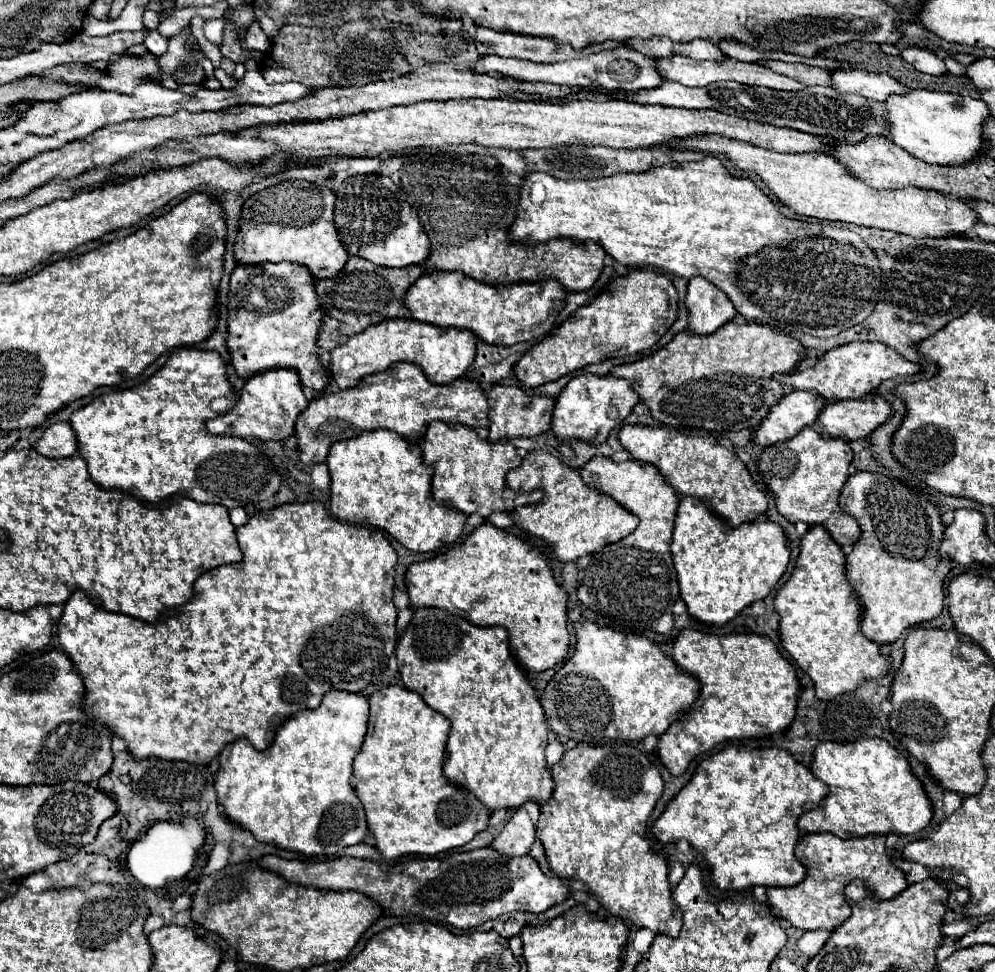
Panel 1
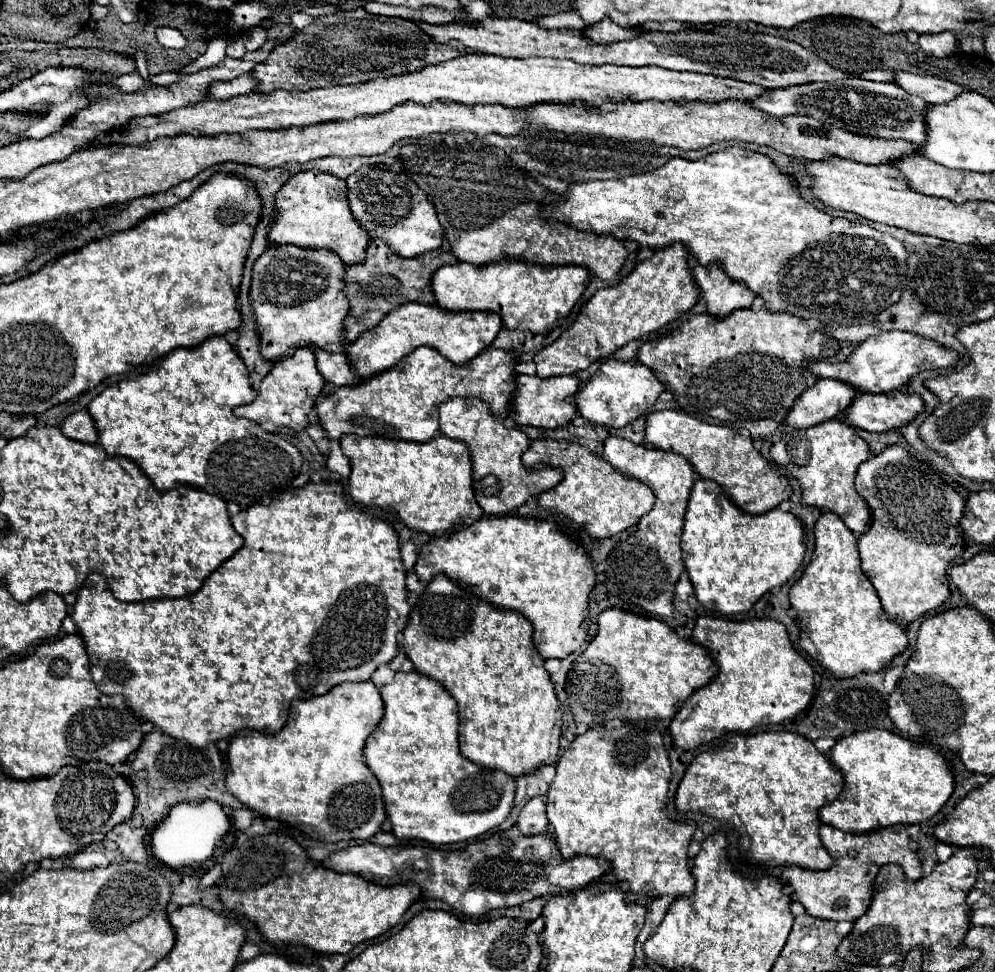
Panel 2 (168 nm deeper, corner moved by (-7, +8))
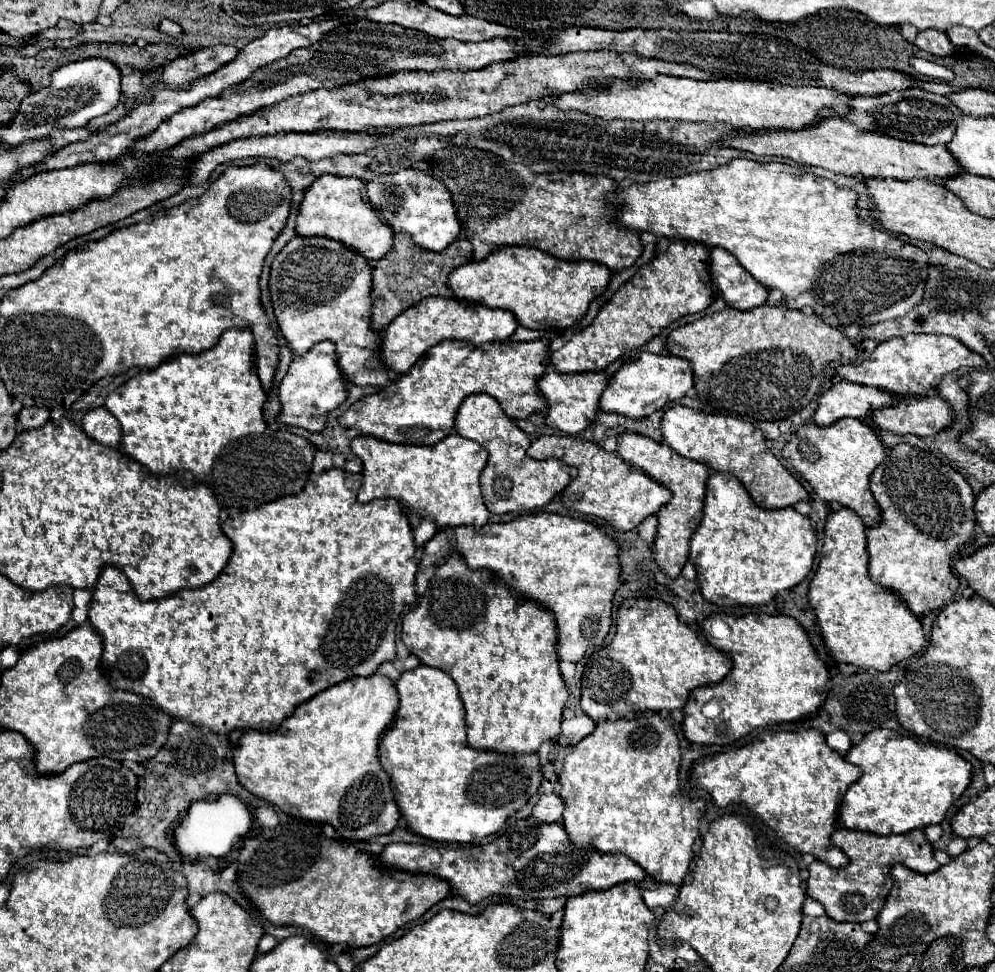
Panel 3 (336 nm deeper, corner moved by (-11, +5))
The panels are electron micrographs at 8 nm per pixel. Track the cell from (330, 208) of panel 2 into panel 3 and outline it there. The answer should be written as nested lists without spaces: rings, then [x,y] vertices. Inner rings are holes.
[[[321,175],[319,179],[315,179],[315,183],[311,183],[307,191],[303,191],[295,233],[299,237],[327,237],[341,241],[369,261],[381,259],[393,243],[393,229],[383,223],[371,209],[365,193],[365,183],[355,177],[337,175]]]

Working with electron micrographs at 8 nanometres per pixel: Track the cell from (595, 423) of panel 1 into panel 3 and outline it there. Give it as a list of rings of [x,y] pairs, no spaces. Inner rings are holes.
[[[641,353],[637,361],[623,363],[623,367],[619,367],[619,371],[609,379],[609,385],[599,401],[599,411],[619,413],[633,421],[639,421],[659,409],[665,409],[671,401],[681,399],[691,387],[693,387],[693,371],[685,359],[671,357],[665,353],[661,355]]]

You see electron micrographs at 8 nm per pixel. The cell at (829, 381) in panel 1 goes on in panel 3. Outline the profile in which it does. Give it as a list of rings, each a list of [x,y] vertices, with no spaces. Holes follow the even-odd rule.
[[[905,335],[879,343],[875,351],[859,365],[839,365],[837,375],[845,381],[877,387],[893,395],[921,397],[931,393],[945,373],[959,367],[975,367],[975,357],[979,355],[947,335]]]

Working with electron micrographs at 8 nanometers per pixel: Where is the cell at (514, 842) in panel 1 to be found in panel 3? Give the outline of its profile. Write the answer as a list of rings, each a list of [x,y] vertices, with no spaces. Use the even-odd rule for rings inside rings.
[[[549,793],[549,795],[541,795],[539,801],[533,807],[533,819],[537,823],[561,823],[561,815],[563,815],[563,801],[559,795]]]

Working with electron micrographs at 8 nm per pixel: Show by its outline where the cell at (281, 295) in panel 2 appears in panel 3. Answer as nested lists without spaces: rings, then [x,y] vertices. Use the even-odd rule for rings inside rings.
[[[295,237],[273,259],[269,295],[273,313],[289,351],[303,355],[319,341],[333,341],[345,381],[383,387],[389,369],[375,353],[379,333],[371,329],[371,271],[367,259],[339,241],[325,237]]]

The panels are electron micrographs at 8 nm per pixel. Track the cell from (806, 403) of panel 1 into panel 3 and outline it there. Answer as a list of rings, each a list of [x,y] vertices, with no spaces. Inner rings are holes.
[[[839,381],[819,397],[813,421],[817,425],[831,425],[845,417],[863,419],[871,415],[875,407],[887,407],[893,403],[893,395],[875,387],[863,387],[849,381]]]

